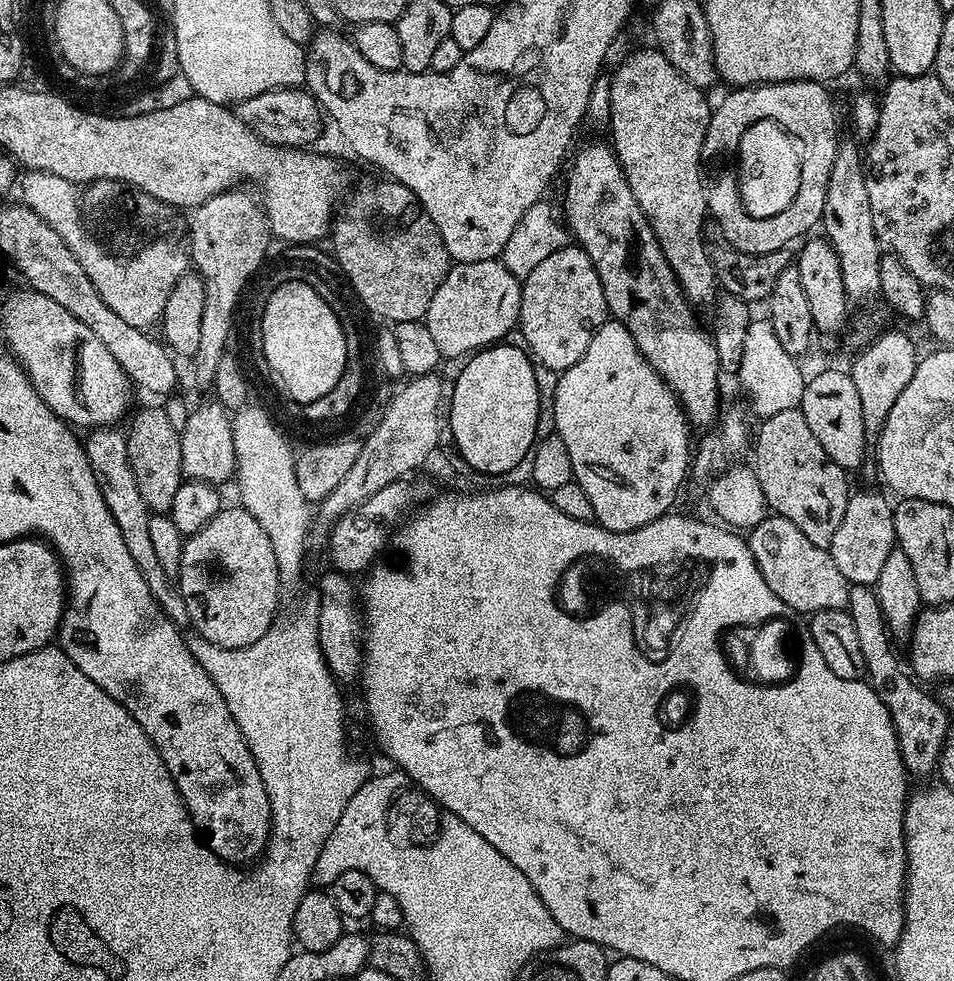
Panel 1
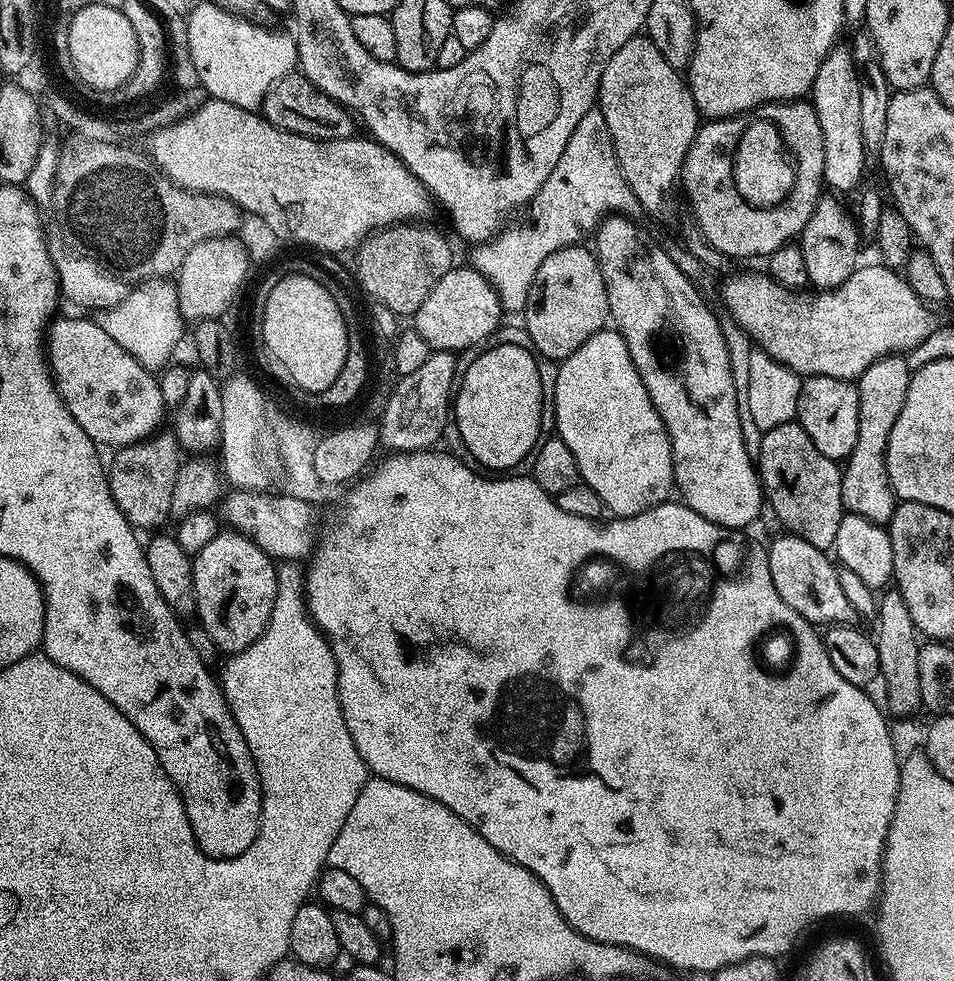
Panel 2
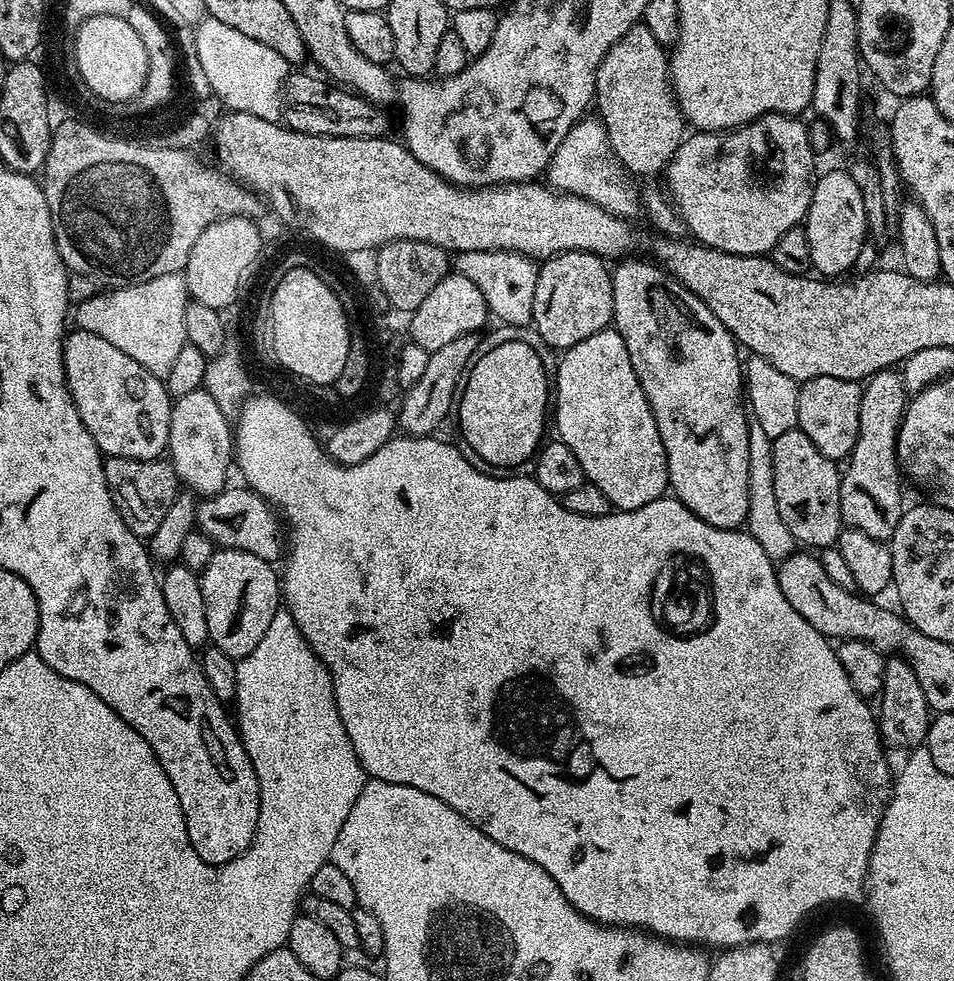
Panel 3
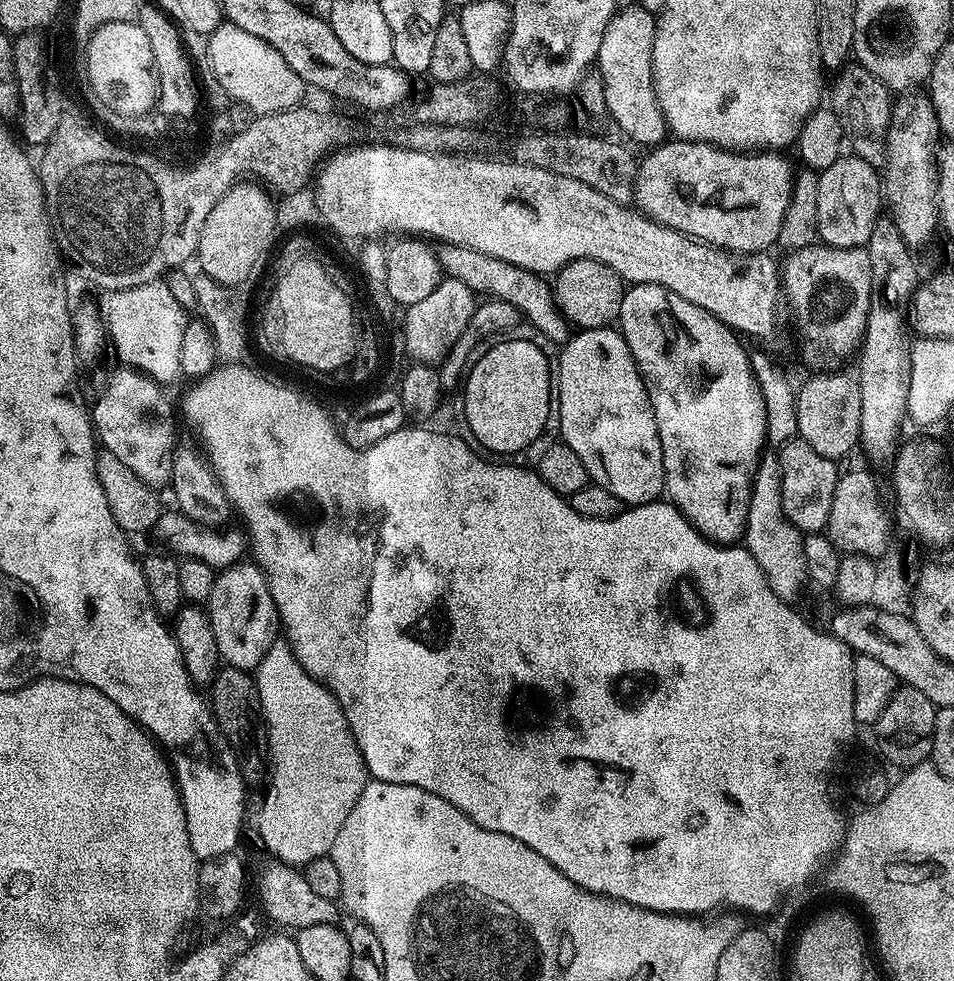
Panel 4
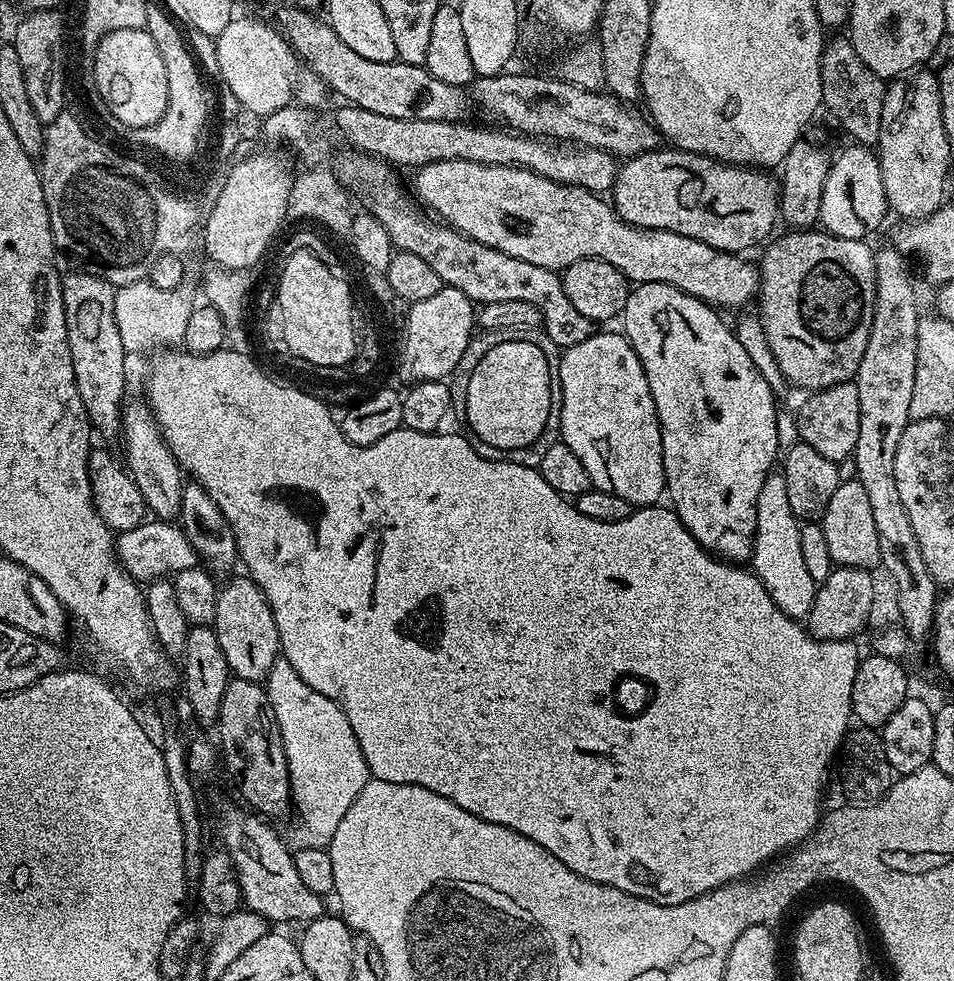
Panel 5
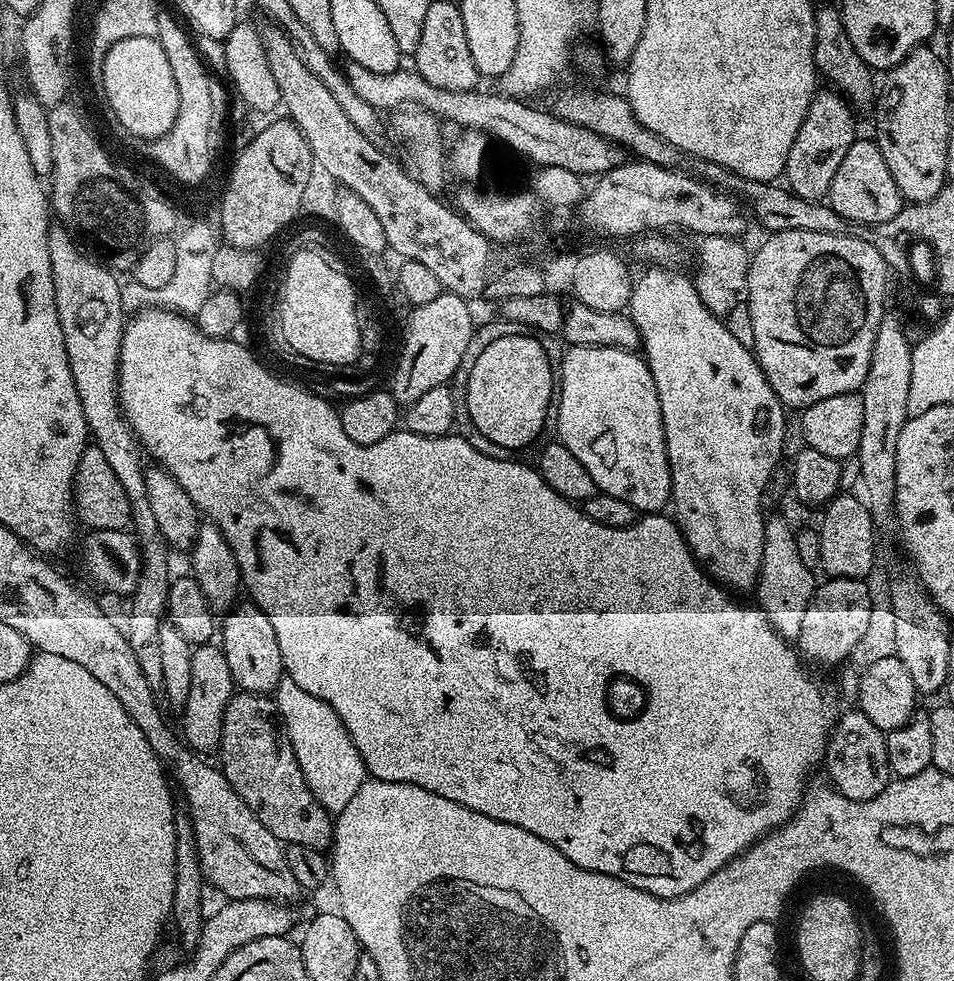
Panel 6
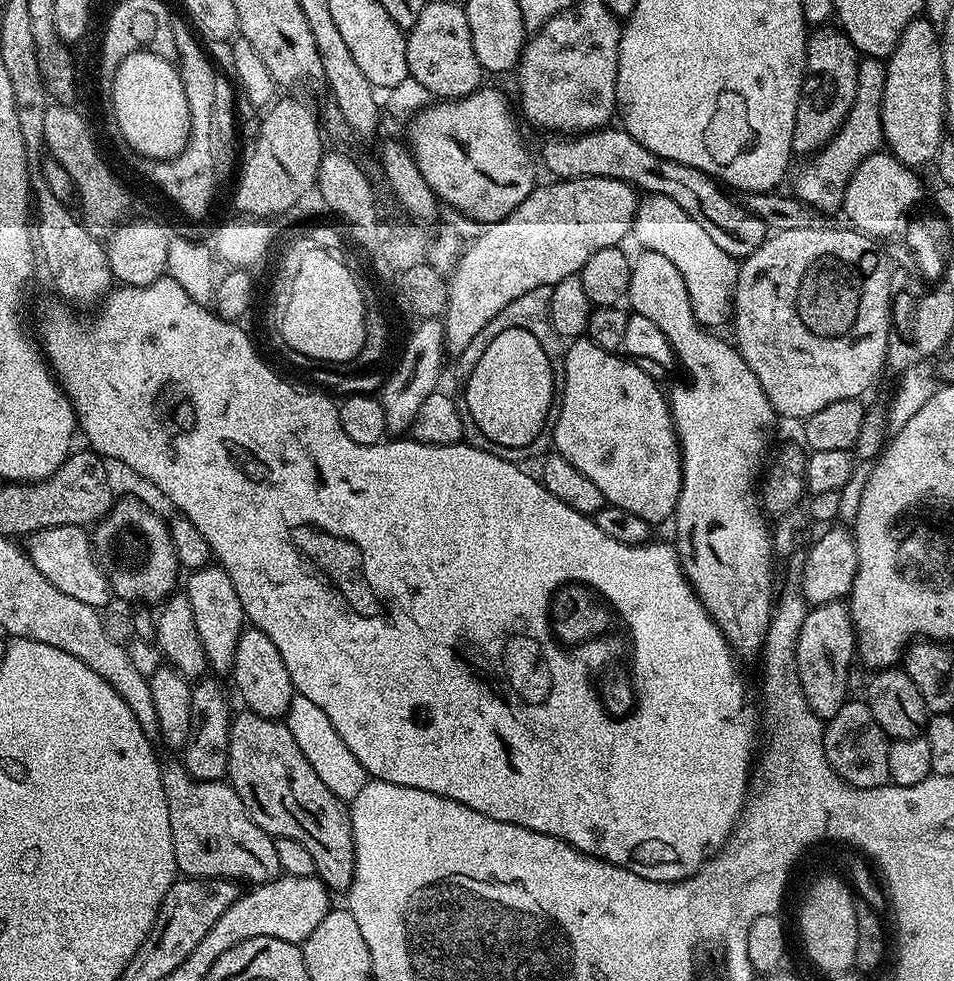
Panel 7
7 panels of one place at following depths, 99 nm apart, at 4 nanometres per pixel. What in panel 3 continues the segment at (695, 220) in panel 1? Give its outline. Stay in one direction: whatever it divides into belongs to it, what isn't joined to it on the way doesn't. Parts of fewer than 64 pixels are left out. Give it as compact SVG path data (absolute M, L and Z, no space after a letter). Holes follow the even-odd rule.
M643 22L626 30L626 34L622 34L622 38L618 38L614 46L610 46L606 58L602 58L596 71L594 108L600 111L598 119L609 136L613 154L632 176L652 178L655 172L663 173L674 158L678 146L686 139L686 121L680 112L676 96L672 93L669 53L665 45L660 44L654 34L650 34Z

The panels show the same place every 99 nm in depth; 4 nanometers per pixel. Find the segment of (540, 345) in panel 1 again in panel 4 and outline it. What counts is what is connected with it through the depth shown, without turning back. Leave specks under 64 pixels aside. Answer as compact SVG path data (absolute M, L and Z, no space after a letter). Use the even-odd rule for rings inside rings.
M575 260L555 273L551 290L561 316L573 329L583 330L609 327L619 317L626 284L617 272L602 262Z

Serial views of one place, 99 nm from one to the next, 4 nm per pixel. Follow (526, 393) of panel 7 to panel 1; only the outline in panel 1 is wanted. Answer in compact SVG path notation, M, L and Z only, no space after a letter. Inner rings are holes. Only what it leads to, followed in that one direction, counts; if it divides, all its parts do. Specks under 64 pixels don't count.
M501 346L496 352L490 352L487 348L480 350L484 356L480 354L480 360L472 360L472 364L468 364L468 372L460 376L460 388L454 393L456 404L446 408L446 425L453 431L453 440L462 458L474 470L496 476L512 471L522 458L526 458L526 452L533 449L538 439L538 389L535 367L529 358L518 358L517 352L504 350Z

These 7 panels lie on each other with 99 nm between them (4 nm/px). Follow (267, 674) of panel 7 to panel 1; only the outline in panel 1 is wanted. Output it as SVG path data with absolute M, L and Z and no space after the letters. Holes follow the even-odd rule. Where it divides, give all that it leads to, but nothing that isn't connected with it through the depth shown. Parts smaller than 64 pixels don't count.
M243 506L221 507L220 512L202 530L187 537L182 550L182 562L178 573L178 587L186 602L186 610L192 619L191 627L220 647L241 648L250 646L266 634L266 630L277 619L276 607L280 604L282 585L278 574L278 562L274 558L274 546L266 538L266 530L258 526L254 518Z

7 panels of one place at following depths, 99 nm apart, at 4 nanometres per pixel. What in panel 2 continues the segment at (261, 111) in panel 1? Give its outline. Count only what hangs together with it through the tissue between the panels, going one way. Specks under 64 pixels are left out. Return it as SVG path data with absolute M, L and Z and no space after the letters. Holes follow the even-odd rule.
M293 70L290 75L283 76L264 96L262 115L287 132L302 134L306 138L315 140L344 140L353 135L354 118L343 105L334 102L322 90L318 90L299 71Z

